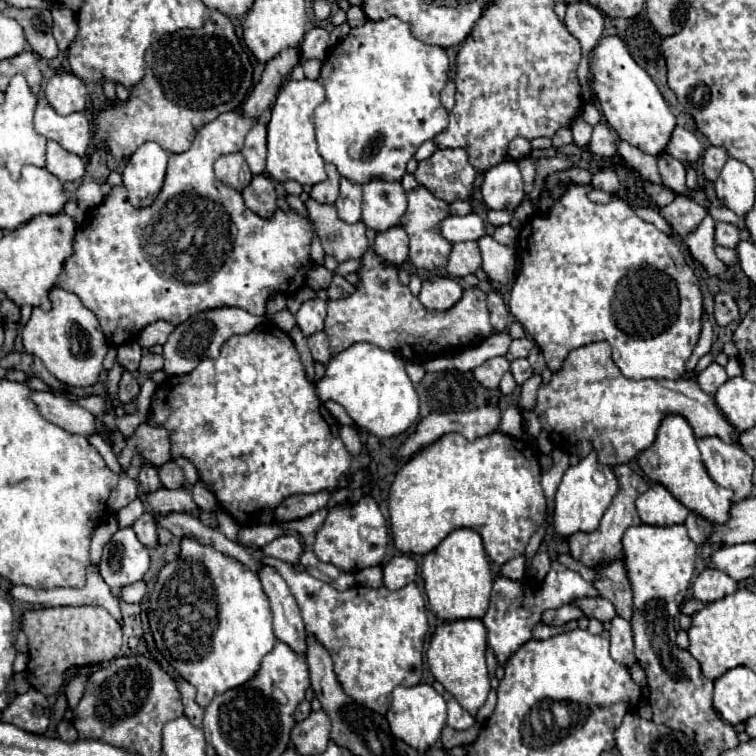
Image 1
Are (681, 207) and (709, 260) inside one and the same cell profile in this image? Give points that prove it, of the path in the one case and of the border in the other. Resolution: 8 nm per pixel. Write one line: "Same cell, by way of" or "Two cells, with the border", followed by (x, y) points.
Two cells, with the border (683, 237), (688, 236), (688, 234), (692, 234), (694, 230), (697, 230), (698, 226), (702, 223), (702, 220), (706, 217), (707, 213)

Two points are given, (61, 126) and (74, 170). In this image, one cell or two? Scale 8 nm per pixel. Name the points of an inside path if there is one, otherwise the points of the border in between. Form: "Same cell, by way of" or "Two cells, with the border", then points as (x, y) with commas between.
Two cells, with the border (47, 140), (54, 140), (54, 142), (58, 142), (68, 152), (73, 152), (85, 159)

